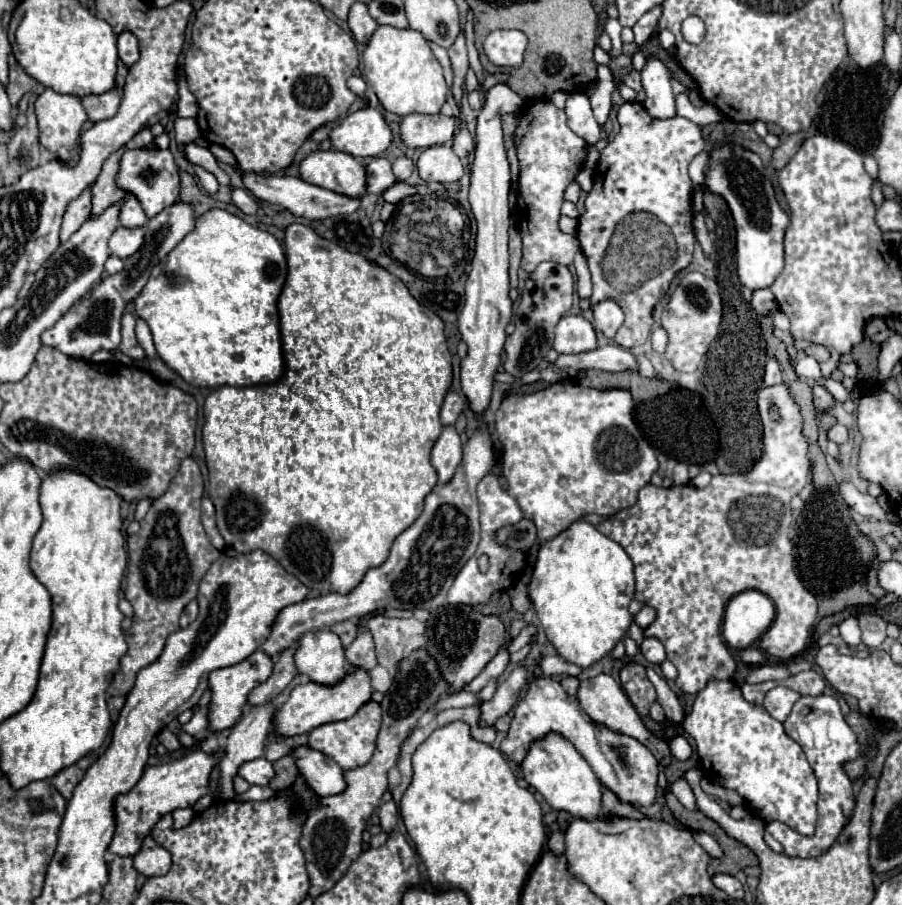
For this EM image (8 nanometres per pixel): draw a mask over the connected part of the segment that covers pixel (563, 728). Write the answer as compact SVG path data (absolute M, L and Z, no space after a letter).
M539 677L529 683L525 697L515 707L513 723L507 737L501 743L501 751L505 757L513 759L515 763L521 763L529 749L529 743L537 737L543 737L549 731L557 731L563 737L567 737L575 745L575 749L585 757L585 761L593 767L599 781L607 785L611 791L615 791L621 801L639 803L639 805L653 803L659 765L657 759L649 753L649 749L645 749L639 741L633 741L631 737L599 727L579 707L577 699L565 693L559 681L551 677Z

